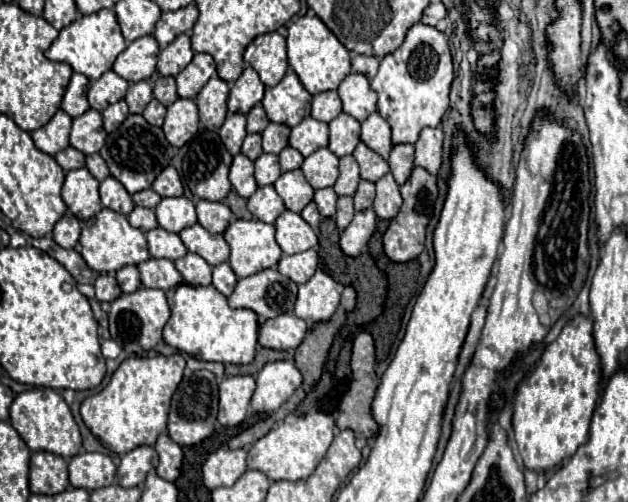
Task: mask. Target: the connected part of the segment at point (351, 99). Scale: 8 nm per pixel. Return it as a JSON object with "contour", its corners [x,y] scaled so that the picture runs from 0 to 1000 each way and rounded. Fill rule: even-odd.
{"contour":[[[557,145],[538,173],[538,189],[548,209],[548,225],[561,229],[570,241],[580,241],[589,225],[599,221],[599,181],[589,173],[589,161],[573,145]]]}

